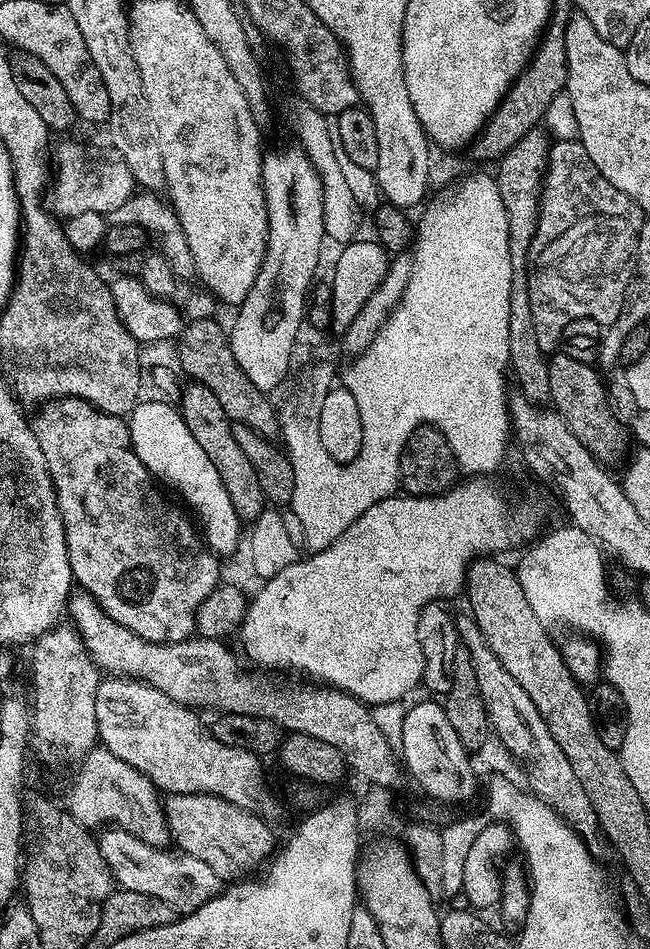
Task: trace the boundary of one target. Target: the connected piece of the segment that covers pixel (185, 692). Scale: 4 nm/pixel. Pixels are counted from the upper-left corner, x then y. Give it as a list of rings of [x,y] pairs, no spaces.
[[[76,590],[69,595],[66,605],[66,616],[69,616],[71,627],[75,628],[77,634],[84,640],[86,650],[92,656],[97,669],[114,676],[127,676],[134,680],[142,680],[144,683],[162,690],[174,702],[193,709],[200,708],[220,708],[221,713],[237,712],[238,714],[250,714],[251,716],[261,716],[267,720],[272,720],[279,724],[285,733],[291,734],[301,732],[310,738],[319,738],[321,742],[326,742],[342,754],[345,765],[352,768],[366,780],[369,785],[378,784],[382,786],[395,785],[395,780],[400,772],[396,766],[398,756],[394,753],[393,745],[389,744],[382,730],[378,728],[377,722],[372,717],[372,708],[363,704],[361,700],[356,700],[349,692],[343,692],[337,688],[327,686],[312,686],[316,688],[280,688],[275,692],[272,688],[263,688],[252,676],[243,676],[240,668],[236,665],[236,656],[227,648],[225,641],[220,638],[193,638],[174,642],[173,644],[155,644],[149,640],[138,638],[126,626],[114,622],[104,613],[99,602],[90,595],[89,592]]]

